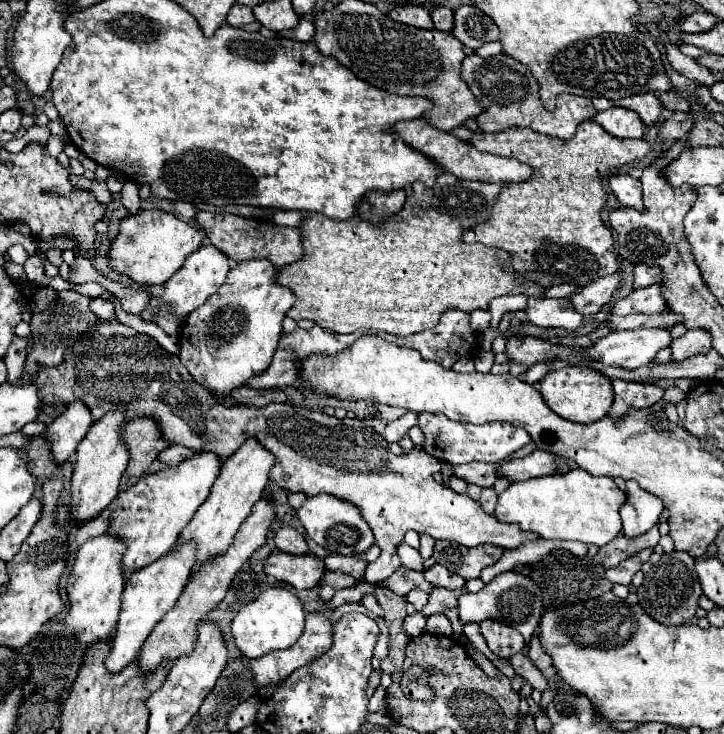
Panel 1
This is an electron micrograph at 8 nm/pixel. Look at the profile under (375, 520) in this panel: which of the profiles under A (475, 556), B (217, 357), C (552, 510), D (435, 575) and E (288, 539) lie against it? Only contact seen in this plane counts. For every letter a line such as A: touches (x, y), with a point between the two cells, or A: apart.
A: touches (470, 546)
B: touches (192, 375)
C: touches (518, 526)
D: apart
E: apart

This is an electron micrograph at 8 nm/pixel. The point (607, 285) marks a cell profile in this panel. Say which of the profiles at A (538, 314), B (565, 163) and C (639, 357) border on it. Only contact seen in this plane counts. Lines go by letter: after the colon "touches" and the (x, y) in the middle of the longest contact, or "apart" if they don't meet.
A: touches (575, 307)
B: touches (599, 278)
C: apart

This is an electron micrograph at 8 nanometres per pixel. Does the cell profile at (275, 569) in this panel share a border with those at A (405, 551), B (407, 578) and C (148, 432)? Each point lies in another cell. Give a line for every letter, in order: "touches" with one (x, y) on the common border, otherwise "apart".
A: apart
B: apart
C: apart

